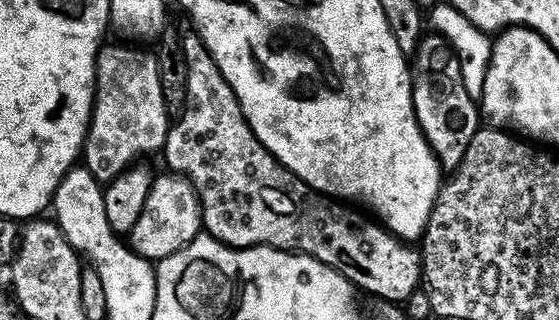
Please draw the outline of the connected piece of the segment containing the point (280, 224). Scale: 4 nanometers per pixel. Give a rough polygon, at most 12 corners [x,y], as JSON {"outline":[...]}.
{"outline":[[186,50],[163,156],[229,247],[309,255],[378,300],[420,250],[311,189],[255,137],[227,76]]}

